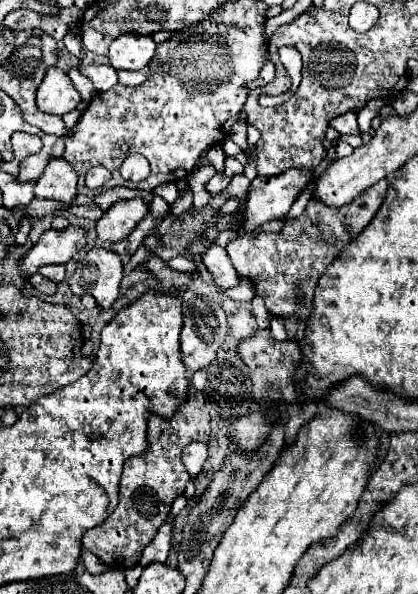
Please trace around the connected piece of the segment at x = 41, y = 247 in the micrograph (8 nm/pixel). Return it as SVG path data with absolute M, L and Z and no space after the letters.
M69 225L63 231L49 229L45 231L39 241L29 249L27 255L19 259L19 273L25 277L37 273L43 265L65 265L71 257L75 257L85 247L85 229Z

